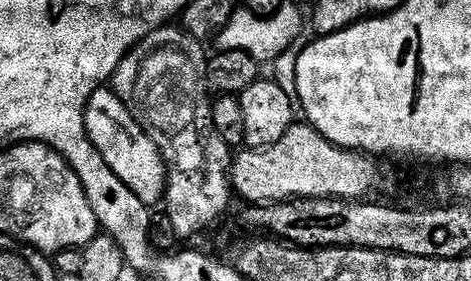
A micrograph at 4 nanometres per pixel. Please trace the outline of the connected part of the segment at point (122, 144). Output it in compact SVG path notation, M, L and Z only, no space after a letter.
M113 89L97 91L88 101L86 131L116 177L120 177L120 181L124 181L124 185L128 185L128 189L132 189L132 193L136 193L142 203L153 205L163 202L166 194L167 160L162 160L162 151L154 144L155 136L134 118Z

